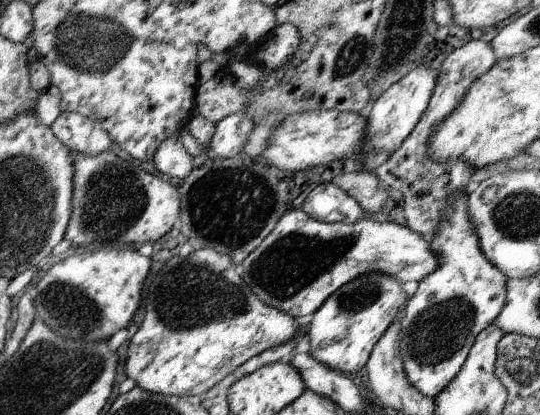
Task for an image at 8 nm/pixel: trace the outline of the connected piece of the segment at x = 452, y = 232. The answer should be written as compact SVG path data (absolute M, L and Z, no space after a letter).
M461 191L457 197L449 201L449 207L443 213L439 233L430 237L437 253L441 255L440 268L419 282L418 289L408 301L404 317L401 319L399 353L403 360L406 378L417 391L430 398L443 391L443 388L461 371L476 337L496 320L507 303L509 277L494 262L489 261L483 246L480 245L476 222L472 220L471 210L468 209L468 193L469 191Z

